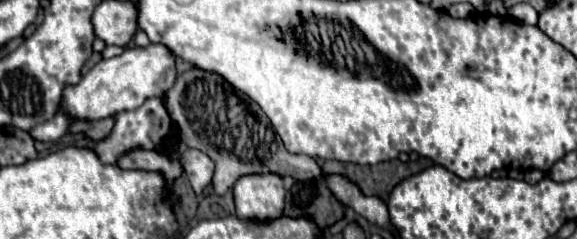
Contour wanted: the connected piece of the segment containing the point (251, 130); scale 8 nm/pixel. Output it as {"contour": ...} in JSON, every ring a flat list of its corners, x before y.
{"contour":[[190,69,182,73,164,97,166,109,188,147,204,151,216,165,214,193,222,197,242,175,276,173,280,177,294,177,298,181,318,179,322,169,308,155,286,153,282,139,274,133,270,121,258,119,250,111,250,99,240,93,220,75]]}

